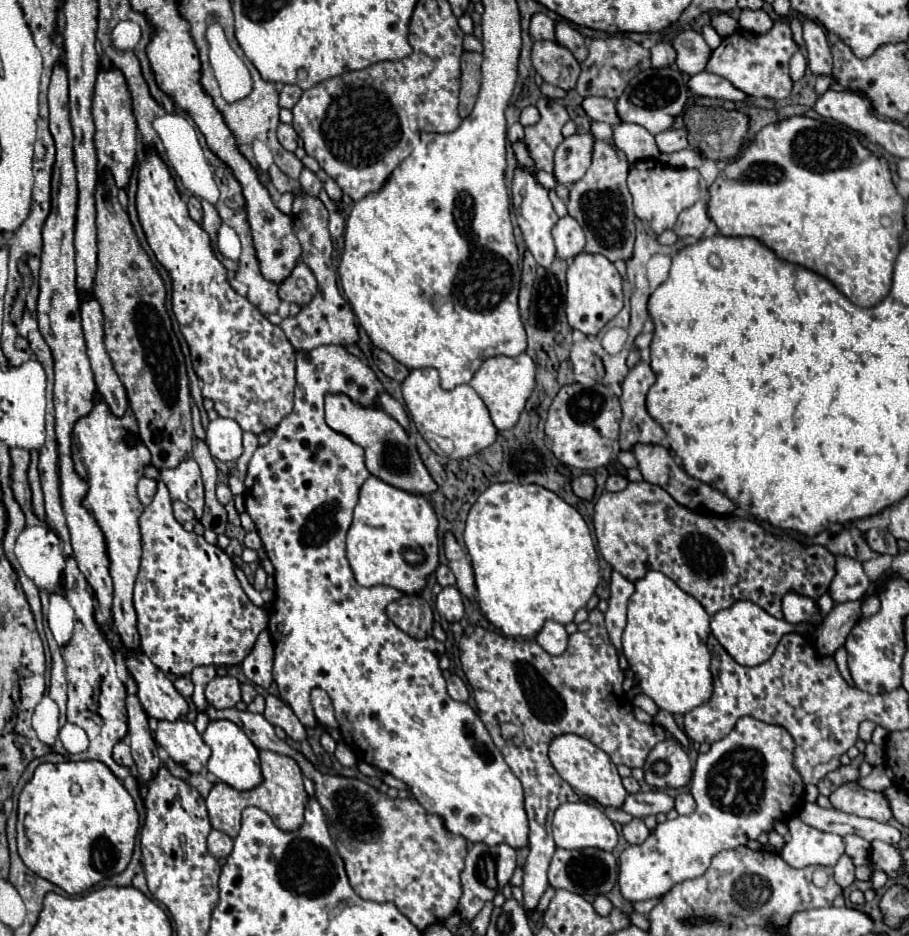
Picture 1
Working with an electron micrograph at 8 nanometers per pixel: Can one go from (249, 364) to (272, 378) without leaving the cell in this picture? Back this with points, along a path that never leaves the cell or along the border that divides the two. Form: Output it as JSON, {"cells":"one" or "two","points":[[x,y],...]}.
{"cells":"one","points":[[265,377]]}

